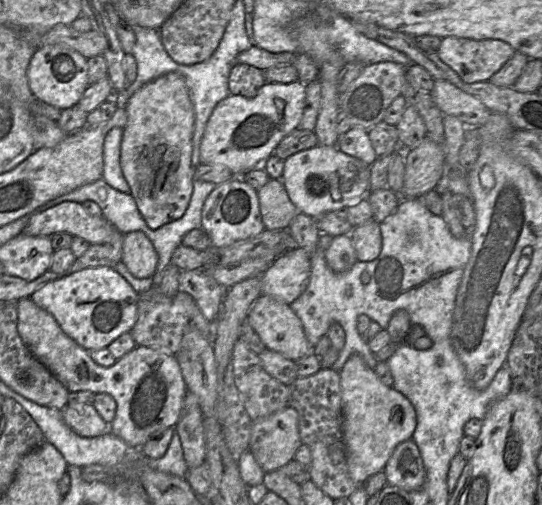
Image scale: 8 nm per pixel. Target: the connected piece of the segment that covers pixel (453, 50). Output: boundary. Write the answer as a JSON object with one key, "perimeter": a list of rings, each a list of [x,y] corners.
{"perimeter":[[[449,36],[441,39],[437,55],[465,83],[489,81],[515,54],[515,49],[498,39],[474,40]]]}

